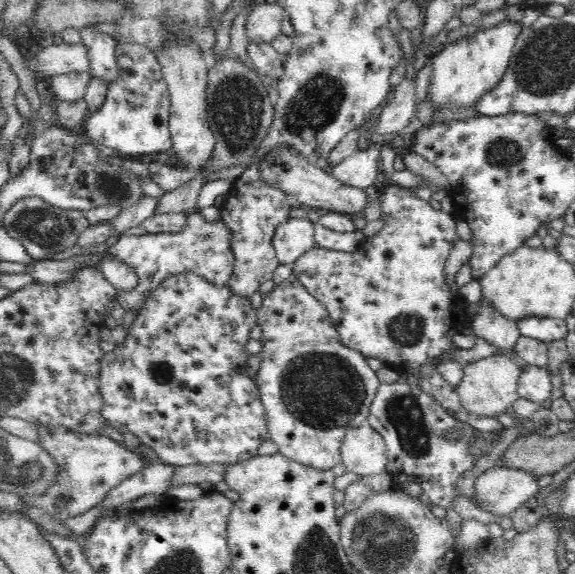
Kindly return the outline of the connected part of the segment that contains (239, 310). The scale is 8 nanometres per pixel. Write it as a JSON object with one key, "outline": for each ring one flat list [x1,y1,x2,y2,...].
{"outline":[[183,270,176,274,169,274,163,278,159,285,147,296,145,304,133,323,129,325,129,331,124,335,124,340,98,359,98,376,96,377,102,406,100,415,107,423,117,429,121,434,134,433,139,437,140,443,151,447,164,463,175,466,190,466,195,464,236,464,245,461,247,458,259,455,258,449,261,444,270,439,269,428,267,427,267,408,261,400,259,392,258,373,251,373,249,369,249,353,245,351,249,339,251,339,251,329,258,320,257,309,251,303,251,297,237,294,229,288,228,284,215,285,205,276,199,275,195,270]]}

